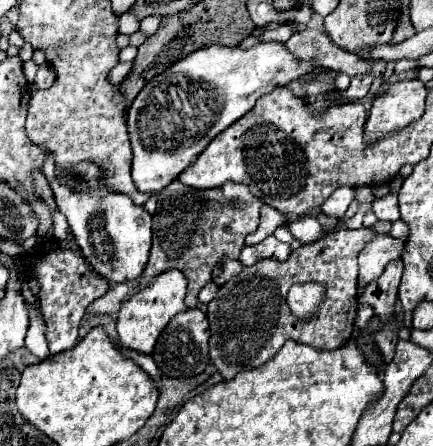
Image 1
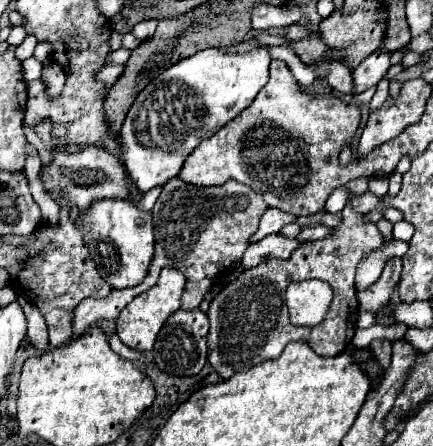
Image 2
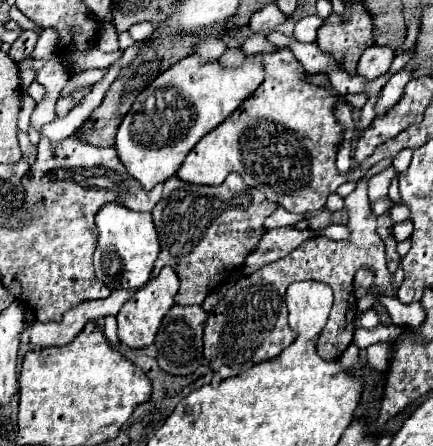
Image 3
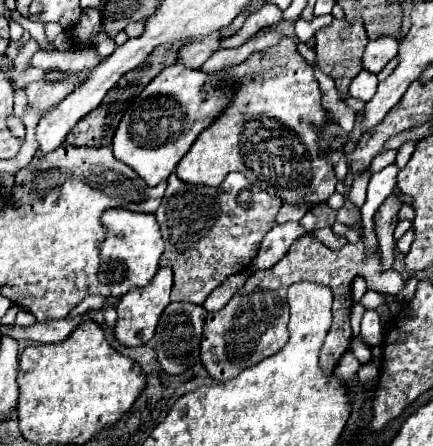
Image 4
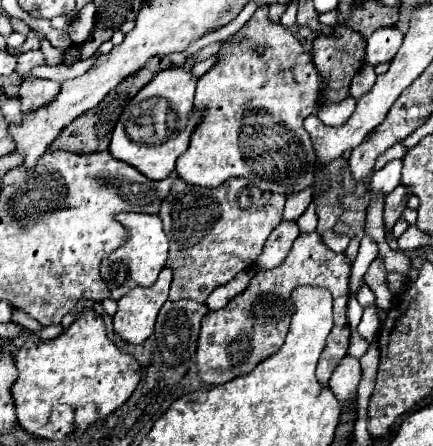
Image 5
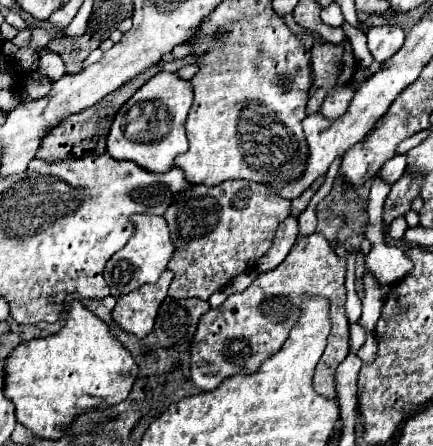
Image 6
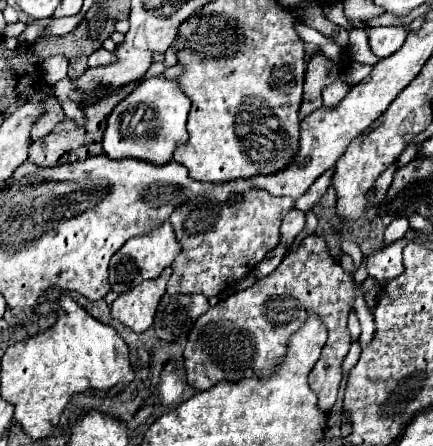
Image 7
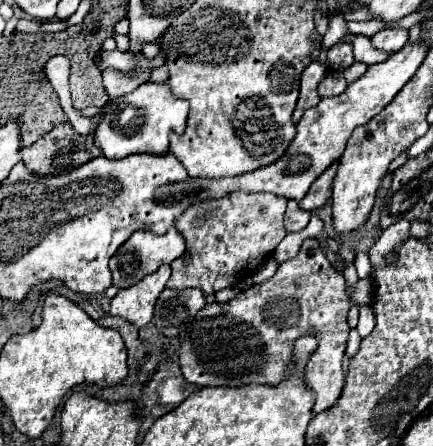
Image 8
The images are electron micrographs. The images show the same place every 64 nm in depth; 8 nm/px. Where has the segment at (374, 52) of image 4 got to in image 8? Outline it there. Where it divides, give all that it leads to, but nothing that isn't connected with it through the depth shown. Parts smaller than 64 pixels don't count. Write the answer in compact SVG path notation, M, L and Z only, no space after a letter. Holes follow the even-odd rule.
M384 28L384 30L376 32L370 40L372 40L374 48L388 52L388 54L394 54L406 44L408 30L404 30L404 28Z

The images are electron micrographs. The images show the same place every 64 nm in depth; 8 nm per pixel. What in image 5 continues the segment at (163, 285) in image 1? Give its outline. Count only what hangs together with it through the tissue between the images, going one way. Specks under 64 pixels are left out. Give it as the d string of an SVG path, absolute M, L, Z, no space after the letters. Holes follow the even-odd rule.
M162 268L156 284L132 288L126 296L117 301L114 332L122 340L130 344L142 344L154 332L156 316L162 304L168 300L170 282L172 270Z

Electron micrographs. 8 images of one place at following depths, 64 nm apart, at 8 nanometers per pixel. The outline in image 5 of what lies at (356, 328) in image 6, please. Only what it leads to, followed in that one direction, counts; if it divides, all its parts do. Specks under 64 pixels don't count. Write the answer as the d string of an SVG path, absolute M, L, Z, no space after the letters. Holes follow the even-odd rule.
M352 332L352 338L350 338L350 350L348 354L354 356L354 358L362 358L368 350L368 342L358 334L358 332Z

